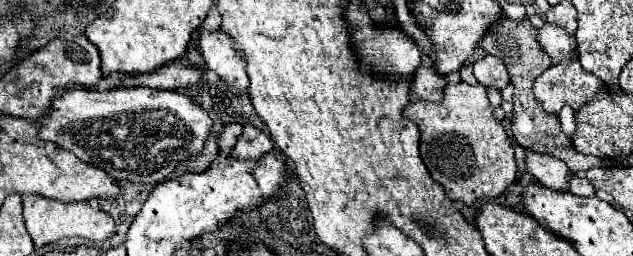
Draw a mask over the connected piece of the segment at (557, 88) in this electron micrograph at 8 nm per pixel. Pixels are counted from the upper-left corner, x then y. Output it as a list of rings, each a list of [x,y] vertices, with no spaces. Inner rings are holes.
[[[574,56],[574,58],[568,58],[556,66],[550,66],[542,76],[538,76],[534,80],[534,86],[532,86],[532,92],[538,100],[538,104],[544,108],[544,112],[550,112],[550,114],[560,114],[560,110],[564,106],[570,106],[572,110],[580,110],[584,108],[586,104],[590,104],[598,94],[606,94],[606,86],[600,78],[596,78],[594,74],[586,72],[582,66],[580,66],[580,60]]]

